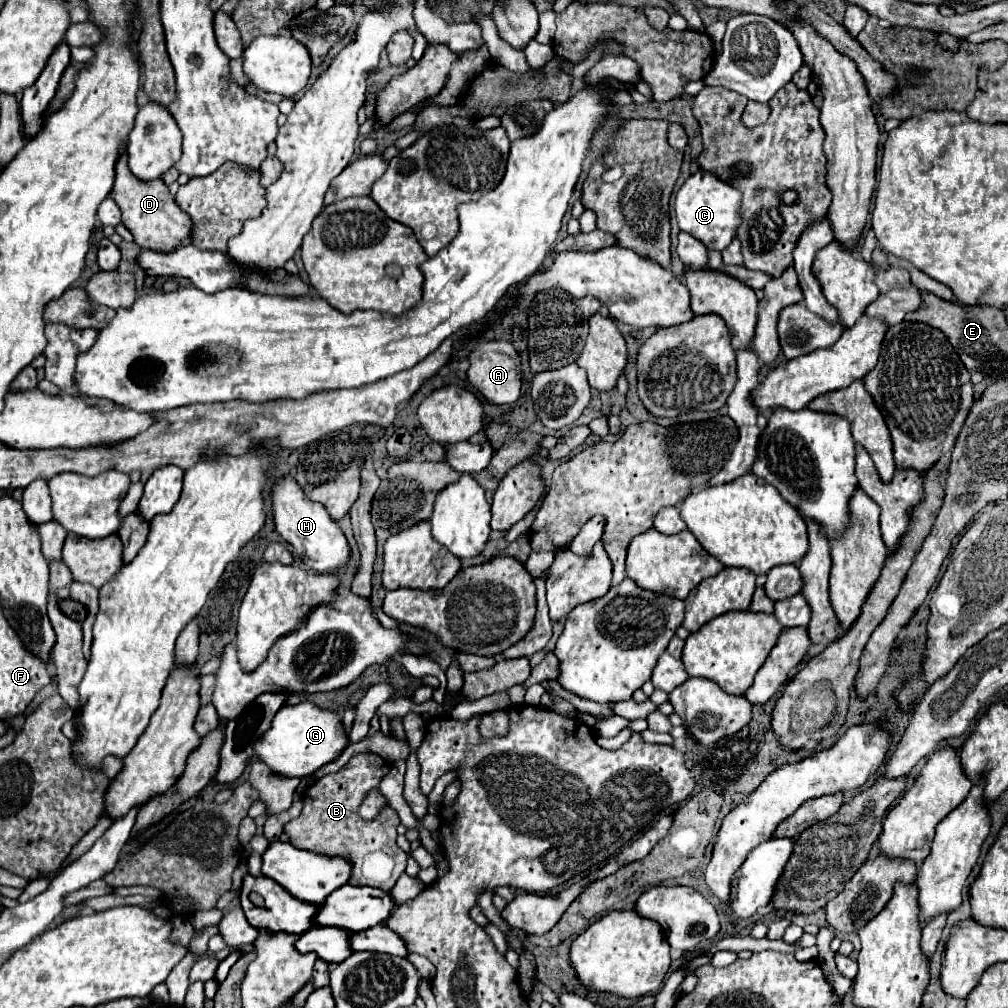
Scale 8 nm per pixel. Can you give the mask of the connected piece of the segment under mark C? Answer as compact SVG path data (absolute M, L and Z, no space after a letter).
M699 168L683 182L677 198L679 200L675 200L675 212L677 212L679 228L683 232L689 232L697 240L701 240L707 248L723 250L725 246L729 246L729 242L735 238L737 224L741 222L739 218L741 194L733 186L727 186L711 172L705 172Z

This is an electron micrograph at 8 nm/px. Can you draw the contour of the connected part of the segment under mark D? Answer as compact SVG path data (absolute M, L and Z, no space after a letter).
M123 150L117 166L115 166L115 184L109 194L123 214L123 224L133 234L135 242L145 250L157 250L157 252L171 252L179 246L183 238L191 234L191 218L177 206L175 198L169 194L169 188L161 178L157 180L139 180L133 176L127 168L127 152Z

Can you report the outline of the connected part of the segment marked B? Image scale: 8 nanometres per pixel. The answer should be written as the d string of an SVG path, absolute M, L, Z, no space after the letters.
M361 752L355 754L341 770L323 776L315 784L311 784L303 796L303 812L285 826L285 832L291 838L291 844L301 850L325 854L325 856L345 856L353 862L353 876L349 884L353 886L375 886L389 892L397 878L405 870L407 854L395 844L399 816L387 806L379 818L367 822L357 814L357 806L363 796L379 788L381 778L389 770L389 762L379 754Z

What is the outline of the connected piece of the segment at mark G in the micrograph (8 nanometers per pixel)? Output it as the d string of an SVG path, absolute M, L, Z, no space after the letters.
M301 702L297 706L281 706L275 714L271 728L261 734L261 738L253 744L253 756L265 762L275 774L289 776L289 778L305 778L313 774L323 764L335 760L343 748L349 744L341 718L331 712L317 708L311 702Z

